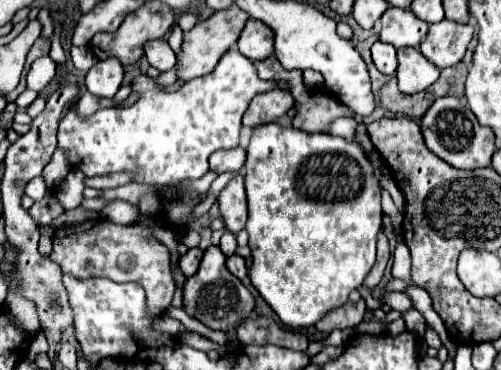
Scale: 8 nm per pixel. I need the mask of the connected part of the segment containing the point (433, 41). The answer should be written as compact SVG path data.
M442 20L430 24L428 36L420 46L420 52L436 64L440 70L448 66L456 66L474 36L474 28L470 24L456 24L452 20Z

